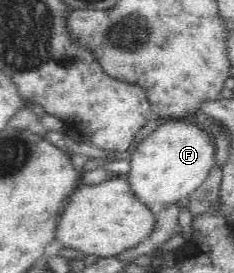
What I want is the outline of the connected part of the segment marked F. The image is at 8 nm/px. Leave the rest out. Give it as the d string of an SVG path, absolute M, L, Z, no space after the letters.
M169 119L166 124L157 126L144 142L138 143L136 149L128 156L128 160L130 171L126 174L126 180L134 197L153 210L163 209L188 199L203 185L214 166L214 138L208 135L206 129L202 129L202 125L198 126L192 120Z

